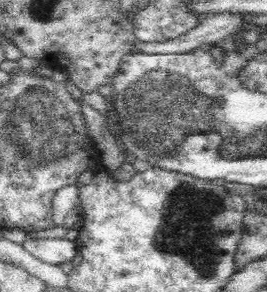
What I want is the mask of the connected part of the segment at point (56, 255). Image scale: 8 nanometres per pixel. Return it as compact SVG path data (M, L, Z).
M27 238L23 244L31 256L49 265L71 262L78 255L75 241L63 239Z

